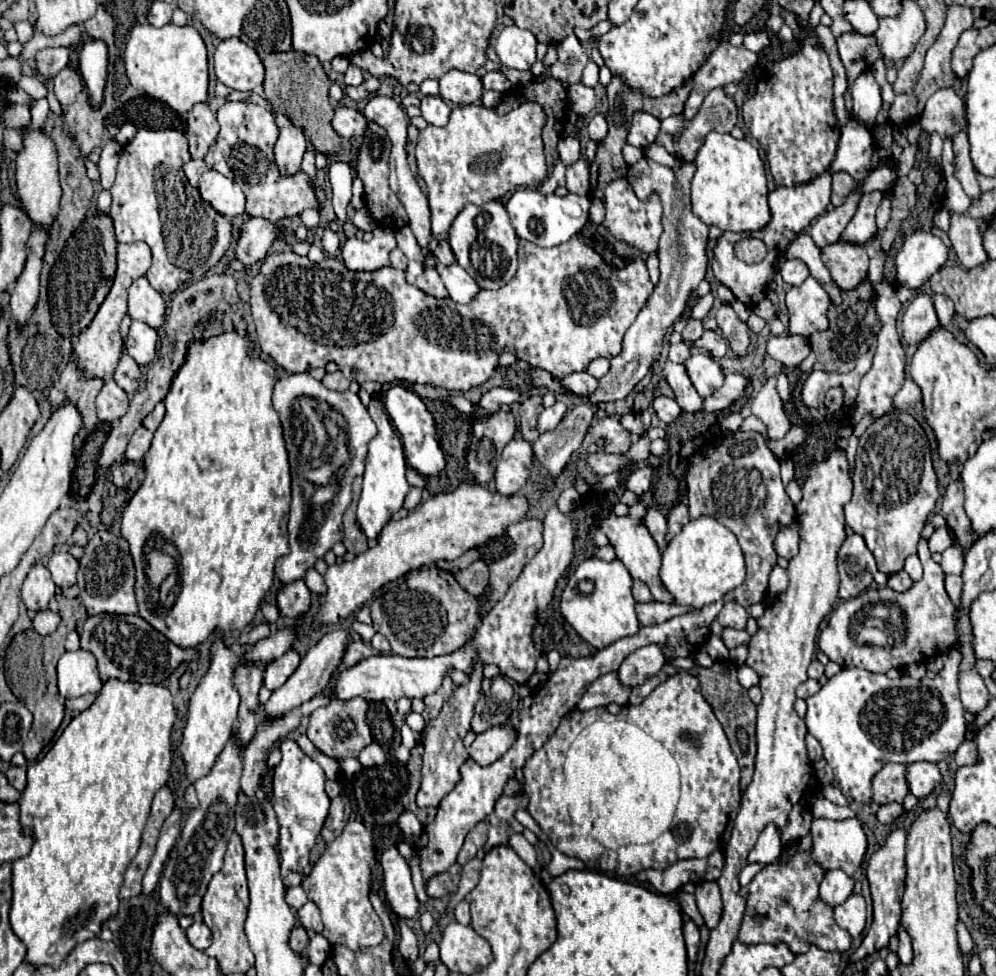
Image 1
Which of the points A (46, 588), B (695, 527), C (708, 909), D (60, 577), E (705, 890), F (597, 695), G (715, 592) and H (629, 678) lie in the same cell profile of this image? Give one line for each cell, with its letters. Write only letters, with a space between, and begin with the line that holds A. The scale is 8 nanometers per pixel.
A
B G
C E
D
F
H

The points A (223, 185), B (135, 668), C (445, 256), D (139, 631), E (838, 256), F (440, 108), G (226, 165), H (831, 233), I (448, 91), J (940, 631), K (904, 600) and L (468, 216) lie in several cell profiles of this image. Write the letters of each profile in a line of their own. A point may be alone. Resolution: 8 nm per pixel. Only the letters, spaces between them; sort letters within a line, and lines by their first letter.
A
B D
C
E
F
G
H
I
J K
L

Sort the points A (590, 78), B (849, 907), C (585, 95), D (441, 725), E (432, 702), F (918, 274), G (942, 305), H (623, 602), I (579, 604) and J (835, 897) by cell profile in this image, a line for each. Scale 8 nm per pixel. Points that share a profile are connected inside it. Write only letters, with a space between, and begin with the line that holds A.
A
B
C
D
E
F
G
H I
J

